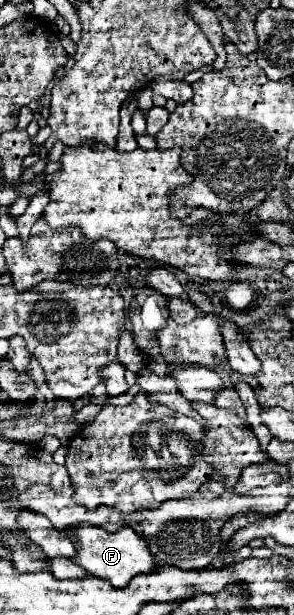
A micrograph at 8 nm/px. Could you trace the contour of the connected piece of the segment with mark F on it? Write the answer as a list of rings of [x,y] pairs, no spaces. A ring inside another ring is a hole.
[[[77,523],[71,527],[71,541],[75,541],[73,563],[81,565],[89,575],[109,581],[113,587],[123,589],[127,583],[139,575],[155,569],[155,559],[147,547],[147,541],[141,539],[131,527],[123,527],[115,533],[109,533],[91,523]]]

